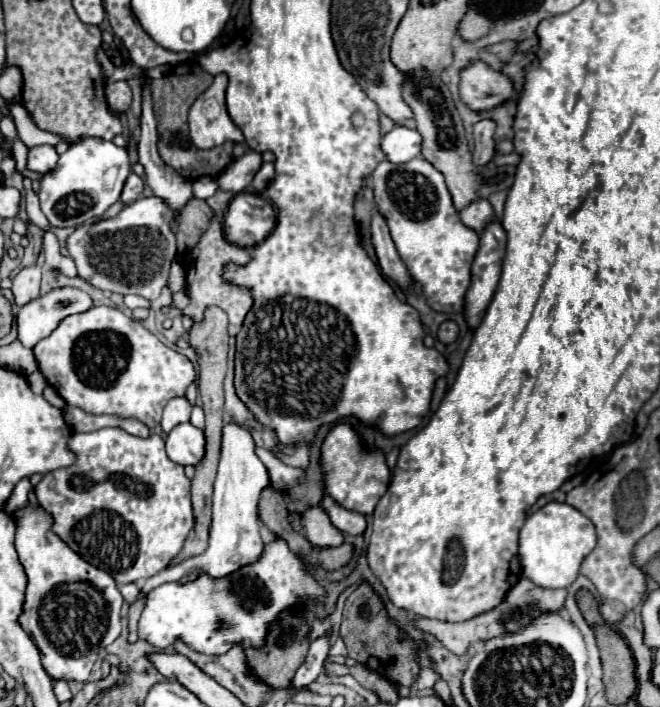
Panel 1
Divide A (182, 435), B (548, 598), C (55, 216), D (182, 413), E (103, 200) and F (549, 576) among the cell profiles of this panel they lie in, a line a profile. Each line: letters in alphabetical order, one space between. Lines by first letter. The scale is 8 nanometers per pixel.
A
B
C E
D
F

